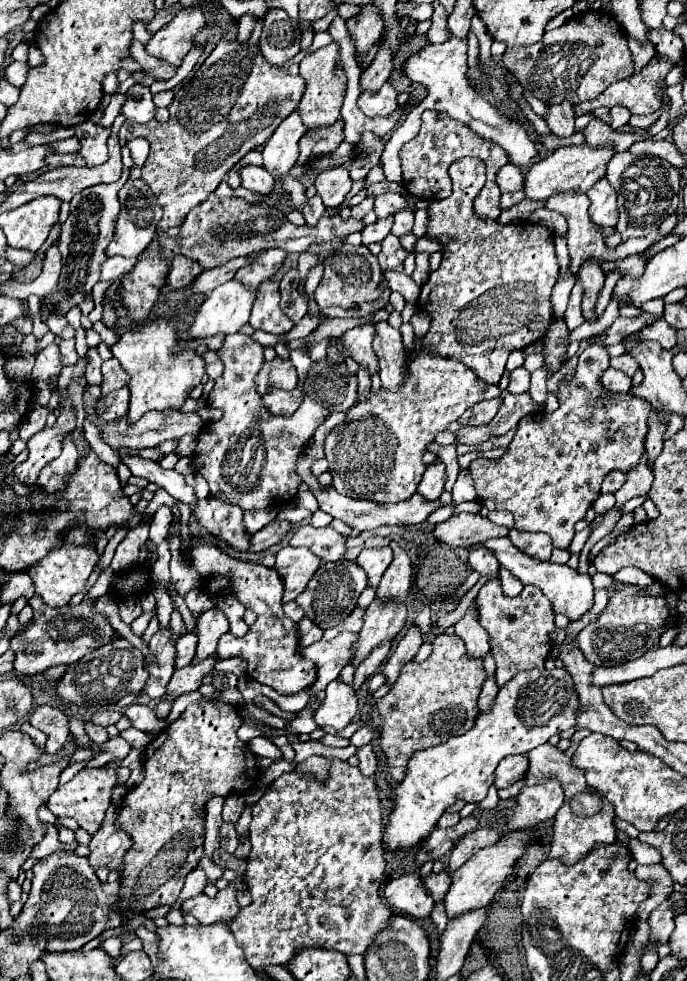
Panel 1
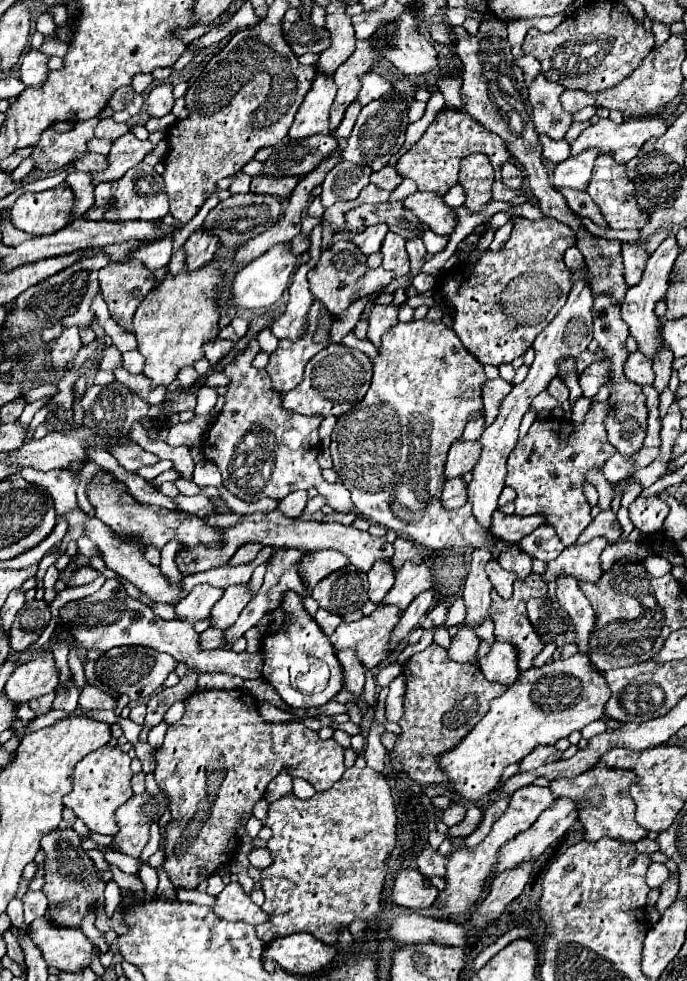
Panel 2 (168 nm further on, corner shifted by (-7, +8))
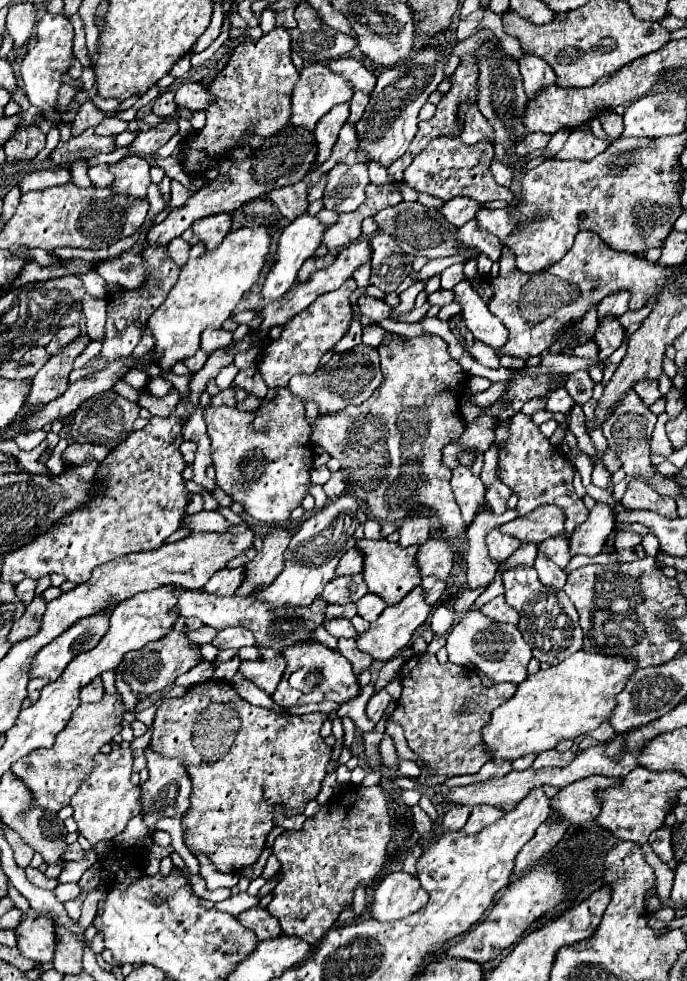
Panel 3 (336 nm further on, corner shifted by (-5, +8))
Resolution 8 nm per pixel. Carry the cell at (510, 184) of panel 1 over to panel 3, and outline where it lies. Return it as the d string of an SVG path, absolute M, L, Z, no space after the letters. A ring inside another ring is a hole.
M494 161L490 169L492 169L492 175L494 175L494 179L496 179L498 185L510 187L510 183L512 183L512 169L508 165L504 165L500 161Z

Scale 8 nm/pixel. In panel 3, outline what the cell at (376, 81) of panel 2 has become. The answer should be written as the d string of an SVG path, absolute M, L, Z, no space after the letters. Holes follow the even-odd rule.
M352 57L332 59L332 61L328 63L328 69L330 69L330 71L336 71L336 73L340 73L342 77L346 77L348 81L352 81L356 91L372 93L372 89L374 89L374 85L376 85L376 77L374 77L360 61L352 59Z

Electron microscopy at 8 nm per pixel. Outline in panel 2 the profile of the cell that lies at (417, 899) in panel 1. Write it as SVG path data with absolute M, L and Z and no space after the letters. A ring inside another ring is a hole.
M418 869L398 873L392 887L392 901L408 909L426 909L438 899L438 889Z

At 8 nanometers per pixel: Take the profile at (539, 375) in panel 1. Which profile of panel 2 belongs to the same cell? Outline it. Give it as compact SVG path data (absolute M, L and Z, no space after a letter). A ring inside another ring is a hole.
M554 377L554 379L548 383L546 391L548 391L556 401L560 401L560 403L564 403L564 401L568 399L568 389L566 389L566 385L564 385L558 377Z

